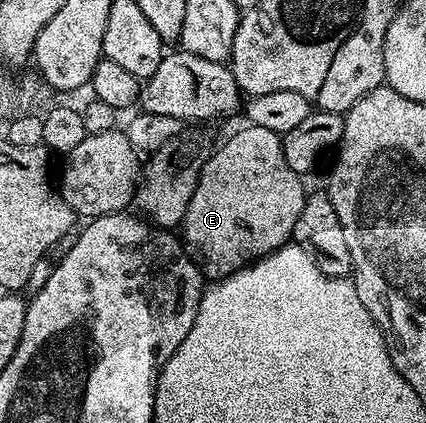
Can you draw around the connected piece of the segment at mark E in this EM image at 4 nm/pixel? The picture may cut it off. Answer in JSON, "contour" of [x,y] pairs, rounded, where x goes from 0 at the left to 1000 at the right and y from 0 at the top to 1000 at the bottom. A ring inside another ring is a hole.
{"contour":[[[580,293],[563,312],[552,312],[514,352],[488,366],[467,407],[462,449],[439,489],[425,532],[425,574],[448,617],[467,631],[488,664],[512,667],[526,652],[545,652],[561,634],[573,634],[594,615],[610,615],[634,596],[648,596],[660,579],[685,565],[702,494],[704,409],[685,407],[664,383],[664,336],[657,314],[622,307],[622,298]]]}

